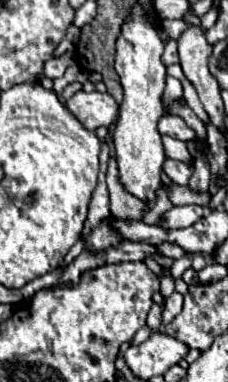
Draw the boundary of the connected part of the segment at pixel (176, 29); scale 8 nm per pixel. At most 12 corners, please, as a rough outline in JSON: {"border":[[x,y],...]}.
{"border":[[181,19],[163,20],[170,39],[177,40],[187,23]]}

